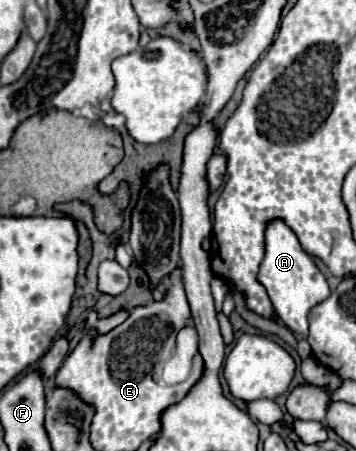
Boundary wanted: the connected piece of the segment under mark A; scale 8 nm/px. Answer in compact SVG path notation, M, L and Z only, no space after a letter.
M274 218L266 226L266 250L264 250L264 260L258 270L258 282L266 288L270 302L274 306L276 316L292 330L302 336L308 332L308 312L312 306L318 302L326 300L330 294L328 282L316 262L304 252L300 246L294 230L284 224L284 220Z

